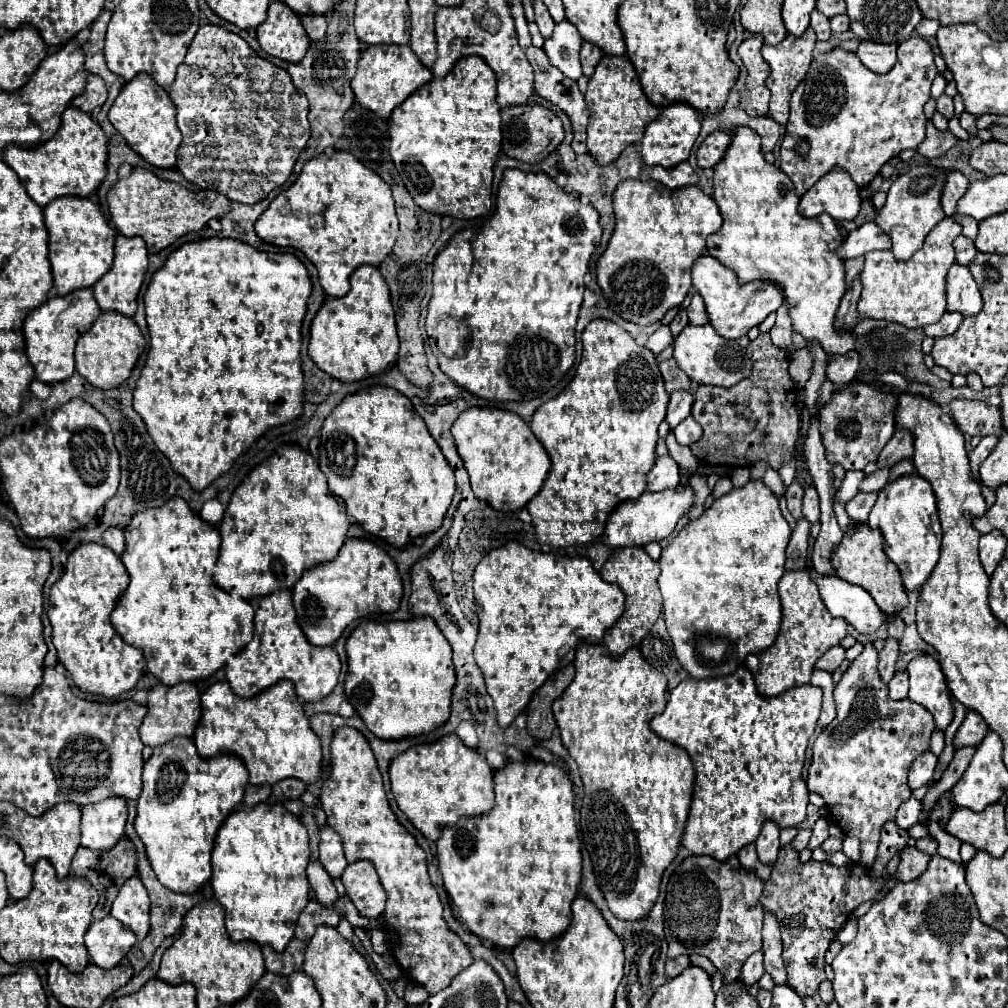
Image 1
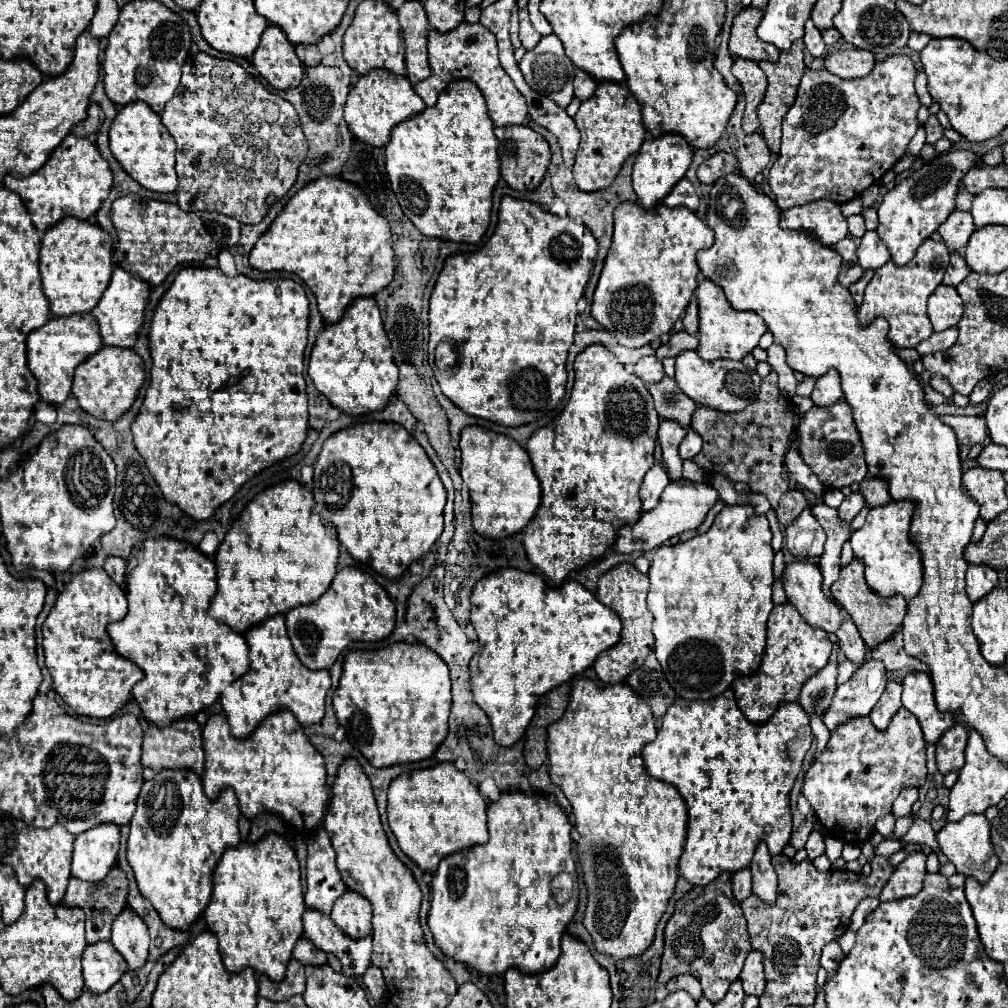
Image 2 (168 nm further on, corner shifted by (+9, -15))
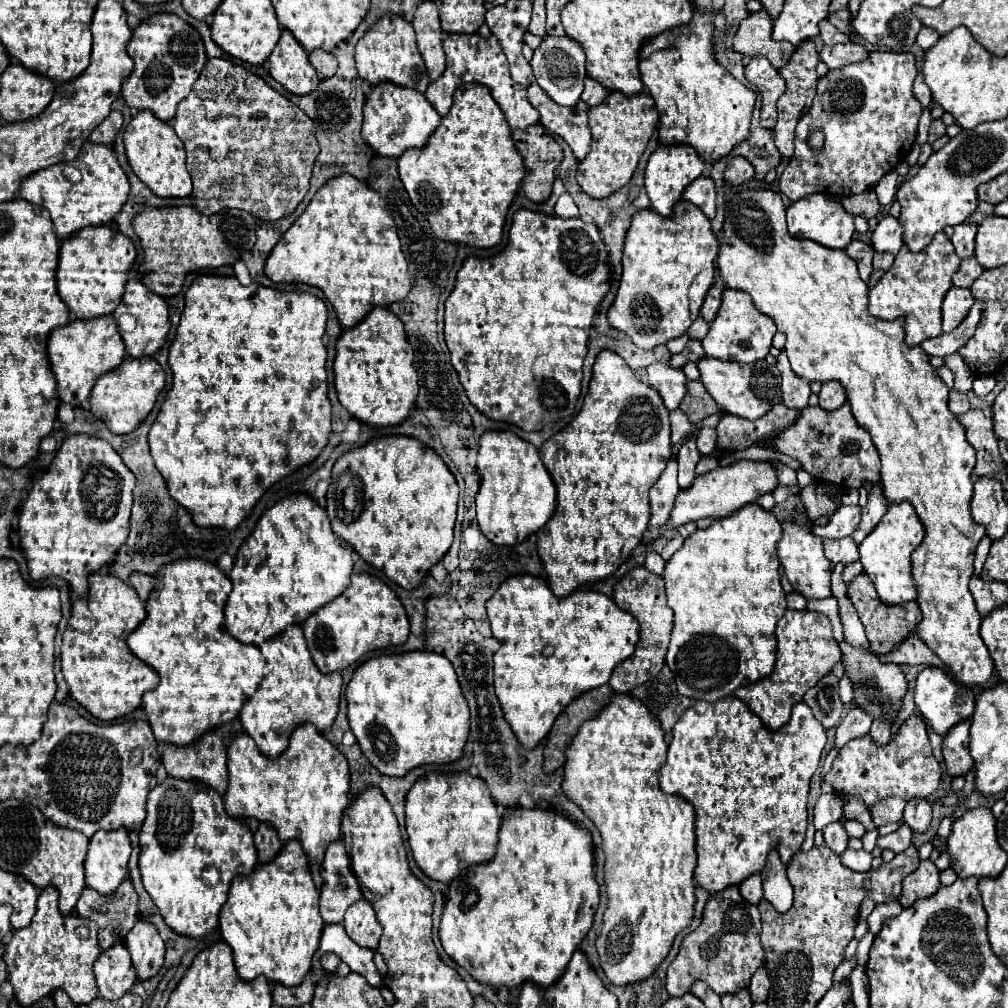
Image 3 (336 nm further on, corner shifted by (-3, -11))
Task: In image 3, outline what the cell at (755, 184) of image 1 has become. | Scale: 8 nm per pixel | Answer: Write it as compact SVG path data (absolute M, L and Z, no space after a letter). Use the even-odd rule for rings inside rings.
M742 188L726 206L726 220L724 220L724 230L722 230L722 236L720 236L720 250L718 250L718 268L720 268L720 274L722 278L726 280L728 288L734 288L734 290L744 290L752 296L754 300L754 306L758 310L762 310L766 316L770 316L778 330L786 334L786 354L788 354L788 360L792 364L792 370L798 378L806 380L806 382L828 382L828 380L838 380L844 390L846 390L846 398L848 398L848 404L852 408L852 414L856 418L856 422L866 428L866 432L872 436L872 442L878 450L878 456L880 456L880 462L882 462L882 490L884 490L884 496L890 500L890 502L910 502L918 514L918 518L922 520L924 528L926 528L926 540L924 544L920 544L920 548L912 554L912 572L914 572L914 584L916 584L916 590L918 590L918 596L916 596L916 602L922 610L922 620L918 624L918 634L920 638L926 642L926 646L950 668L950 672L954 674L954 678L964 684L964 686L976 686L976 684L986 684L992 676L994 676L994 662L988 654L988 650L984 648L984 642L978 634L978 628L980 628L980 614L976 610L976 604L970 596L970 590L968 590L968 582L972 578L972 572L974 572L974 552L976 552L976 546L978 542L982 540L982 536L986 534L980 524L974 524L972 516L970 516L970 500L972 500L972 470L974 470L974 450L970 448L966 436L964 436L964 428L962 424L956 420L956 416L948 410L948 386L942 382L942 378L936 374L934 366L930 364L930 356L920 348L920 346L908 346L904 342L904 320L902 318L896 318L894 322L886 322L886 320L880 320L880 318L874 318L870 316L868 312L868 286L860 280L858 276L858 268L856 268L856 262L844 252L844 250L830 250L818 242L812 242L812 240L806 240L806 238L792 238L788 234L788 228L786 228L786 216L784 216L784 204L782 204L782 198L780 194L772 192L772 190L748 190L748 188Z

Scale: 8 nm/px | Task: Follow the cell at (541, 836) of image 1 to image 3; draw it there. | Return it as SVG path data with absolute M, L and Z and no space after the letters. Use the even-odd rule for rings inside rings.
M516 808L510 810L508 818L502 820L500 826L500 842L498 842L498 852L496 858L488 864L478 864L472 866L464 876L460 876L458 880L454 880L448 888L448 900L444 906L444 914L442 914L442 922L440 922L440 942L444 952L458 964L462 966L466 972L470 972L470 976L474 980L478 980L480 984L486 986L506 986L506 988L514 988L520 986L524 982L534 982L540 988L546 988L550 984L554 984L566 970L570 956L574 950L578 950L580 942L584 940L584 936L588 934L588 930L592 928L594 922L594 912L600 904L600 886L596 882L596 874L594 869L594 854L592 838L588 830L578 828L572 820L568 820L566 816L562 816L558 810L524 810L524 808Z

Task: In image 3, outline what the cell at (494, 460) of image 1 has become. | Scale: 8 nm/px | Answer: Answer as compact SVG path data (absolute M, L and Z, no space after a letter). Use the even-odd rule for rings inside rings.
M484 432L478 450L480 490L476 494L478 524L482 534L496 546L520 544L538 532L556 510L556 486L544 468L538 450L514 432Z

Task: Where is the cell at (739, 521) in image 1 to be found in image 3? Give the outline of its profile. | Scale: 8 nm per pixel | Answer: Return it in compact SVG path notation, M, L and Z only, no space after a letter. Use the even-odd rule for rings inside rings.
M756 502L754 504L744 504L738 508L738 512L718 518L712 522L710 528L706 530L696 530L692 536L684 540L684 546L674 552L674 556L668 560L664 568L664 582L666 582L666 596L668 596L668 606L674 610L674 632L670 638L670 648L666 654L666 664L674 674L678 694L694 698L694 700L706 700L706 702L716 702L720 698L728 698L734 694L736 688L752 684L754 680L760 680L762 676L768 676L774 668L774 658L776 658L776 622L784 616L786 612L786 592L780 586L780 560L776 556L776 544L778 538L782 536L782 526L776 520L776 516L764 508L760 508Z

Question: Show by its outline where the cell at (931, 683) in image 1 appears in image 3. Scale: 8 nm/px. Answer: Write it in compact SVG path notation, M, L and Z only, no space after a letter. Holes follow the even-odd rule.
M924 668L918 674L916 688L914 688L916 710L928 720L932 730L940 736L944 736L954 724L958 724L974 714L974 700L976 700L974 692L970 688L954 682L954 678L950 674L946 674L942 668Z

